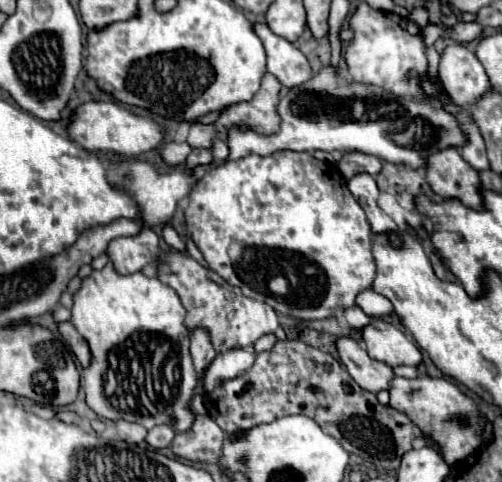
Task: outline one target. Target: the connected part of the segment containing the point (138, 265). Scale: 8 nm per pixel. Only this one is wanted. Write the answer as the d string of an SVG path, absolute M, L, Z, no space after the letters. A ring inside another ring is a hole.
M143 227L133 237L113 239L105 253L117 273L135 273L141 271L145 265L153 263L159 255L159 237L149 227Z

